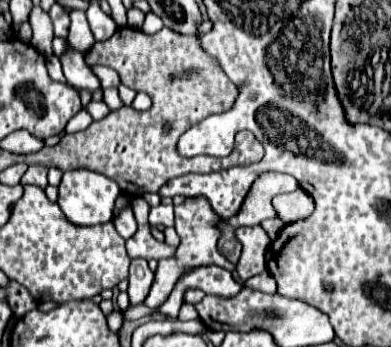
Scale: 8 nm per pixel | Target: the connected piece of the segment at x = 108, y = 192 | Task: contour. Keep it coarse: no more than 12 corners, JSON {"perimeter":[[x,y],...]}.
{"perimeter":[[63,174],[57,202],[73,224],[113,220],[117,182]]}

